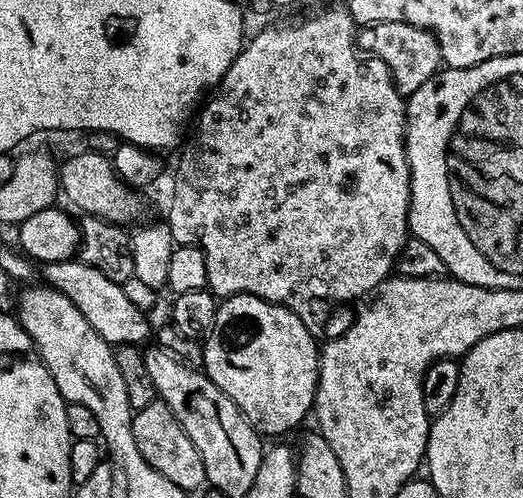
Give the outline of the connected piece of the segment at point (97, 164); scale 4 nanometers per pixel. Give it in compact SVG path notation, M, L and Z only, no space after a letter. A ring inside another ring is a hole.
M81 150L81 155L72 155L58 167L58 187L64 195L84 215L93 215L106 222L128 225L144 211L144 203L140 200L141 192L133 189L116 174L112 168L112 160L107 155L99 155L93 151Z

